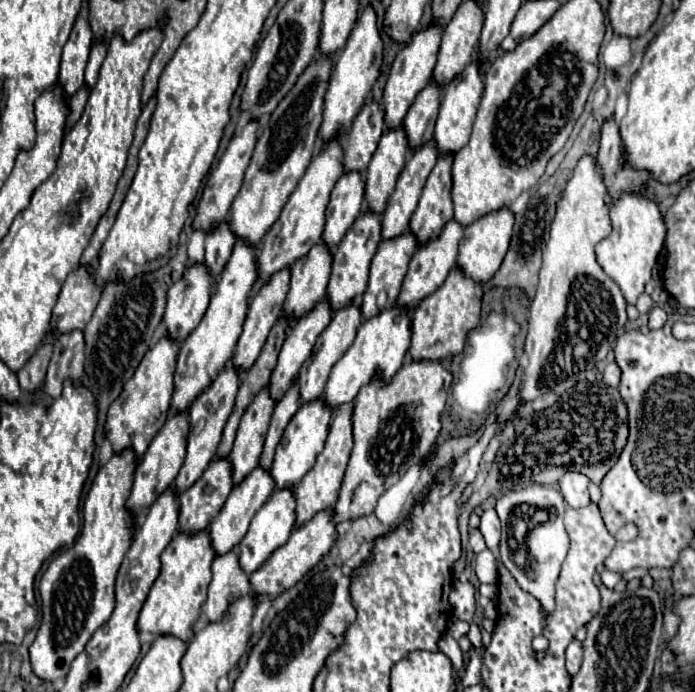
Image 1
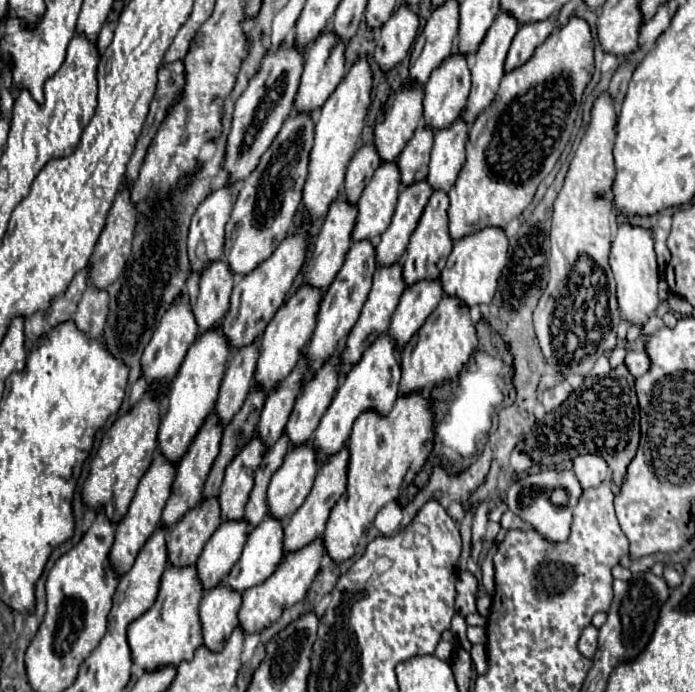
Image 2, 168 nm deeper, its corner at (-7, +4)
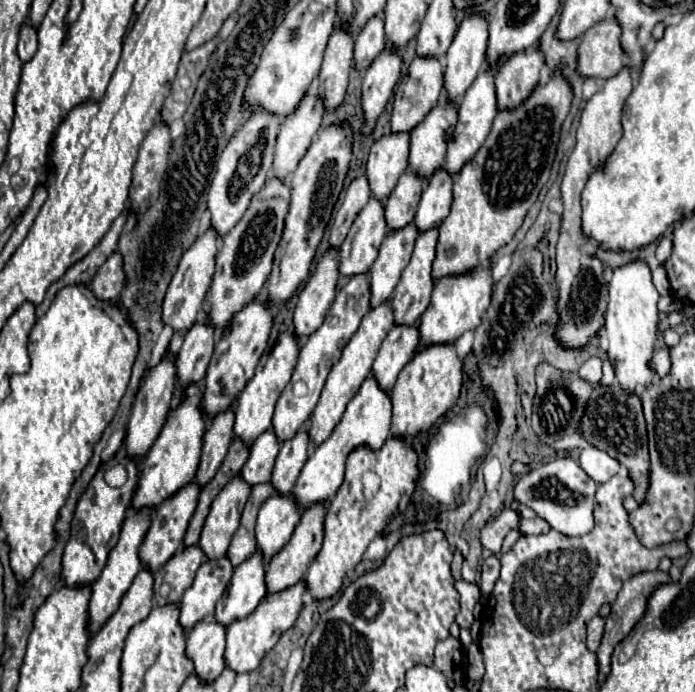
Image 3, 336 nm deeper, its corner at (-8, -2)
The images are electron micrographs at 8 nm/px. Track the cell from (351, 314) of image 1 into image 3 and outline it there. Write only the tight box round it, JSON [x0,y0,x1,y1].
[272,430,310,494]

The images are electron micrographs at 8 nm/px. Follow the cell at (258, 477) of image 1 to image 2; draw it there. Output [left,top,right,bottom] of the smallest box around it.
[197,522,247,590]

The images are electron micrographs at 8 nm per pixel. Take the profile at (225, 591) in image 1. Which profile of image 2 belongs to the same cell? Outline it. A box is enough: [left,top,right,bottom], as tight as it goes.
[199,584,241,652]

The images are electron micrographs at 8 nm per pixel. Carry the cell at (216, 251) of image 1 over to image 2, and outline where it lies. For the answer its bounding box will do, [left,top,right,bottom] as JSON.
[193,260,233,332]

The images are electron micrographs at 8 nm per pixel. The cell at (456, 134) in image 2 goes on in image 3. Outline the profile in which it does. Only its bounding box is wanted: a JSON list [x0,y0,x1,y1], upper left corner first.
[414,168,452,230]

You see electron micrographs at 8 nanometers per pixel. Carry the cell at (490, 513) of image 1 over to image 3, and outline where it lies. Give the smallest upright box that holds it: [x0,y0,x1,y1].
[518,512,550,536]

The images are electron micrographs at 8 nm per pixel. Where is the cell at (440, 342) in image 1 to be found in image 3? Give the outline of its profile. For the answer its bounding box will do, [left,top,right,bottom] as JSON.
[390,342,462,440]

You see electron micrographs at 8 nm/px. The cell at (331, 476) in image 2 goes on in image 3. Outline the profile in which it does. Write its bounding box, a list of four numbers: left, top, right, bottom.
[266,502,326,592]

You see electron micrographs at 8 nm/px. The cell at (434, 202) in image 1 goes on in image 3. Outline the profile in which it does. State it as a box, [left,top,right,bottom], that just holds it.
[392,228,438,324]

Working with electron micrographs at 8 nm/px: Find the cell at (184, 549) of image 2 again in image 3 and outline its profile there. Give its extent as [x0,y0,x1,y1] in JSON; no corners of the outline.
[154,544,206,604]

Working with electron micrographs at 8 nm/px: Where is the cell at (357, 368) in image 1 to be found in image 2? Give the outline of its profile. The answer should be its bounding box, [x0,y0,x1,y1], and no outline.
[313,334,401,462]

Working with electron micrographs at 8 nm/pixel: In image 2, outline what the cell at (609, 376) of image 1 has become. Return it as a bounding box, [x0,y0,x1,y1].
[625,348,651,378]

